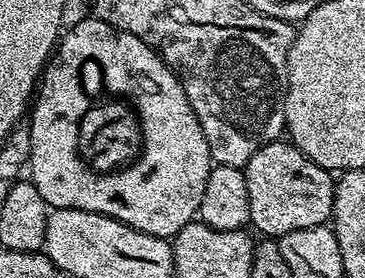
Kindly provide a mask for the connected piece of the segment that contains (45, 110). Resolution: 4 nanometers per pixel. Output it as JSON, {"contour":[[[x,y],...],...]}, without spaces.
{"contour":[[[84,18],[79,20],[70,31],[68,28],[60,36],[49,62],[45,64],[39,86],[35,91],[35,98],[31,103],[31,114],[28,116],[30,119],[27,119],[31,137],[31,153],[27,171],[28,174],[33,174],[30,175],[31,182],[35,185],[35,189],[39,189],[43,201],[48,203],[50,208],[83,209],[91,213],[99,213],[115,221],[123,221],[123,225],[131,229],[151,233],[160,239],[172,240],[174,235],[198,218],[199,201],[203,201],[203,189],[207,185],[211,166],[207,137],[203,137],[203,125],[199,125],[199,117],[195,117],[195,109],[191,109],[191,101],[187,101],[187,93],[183,93],[183,85],[155,51],[143,41],[139,41],[139,37],[115,29],[104,23],[102,19]]]}

